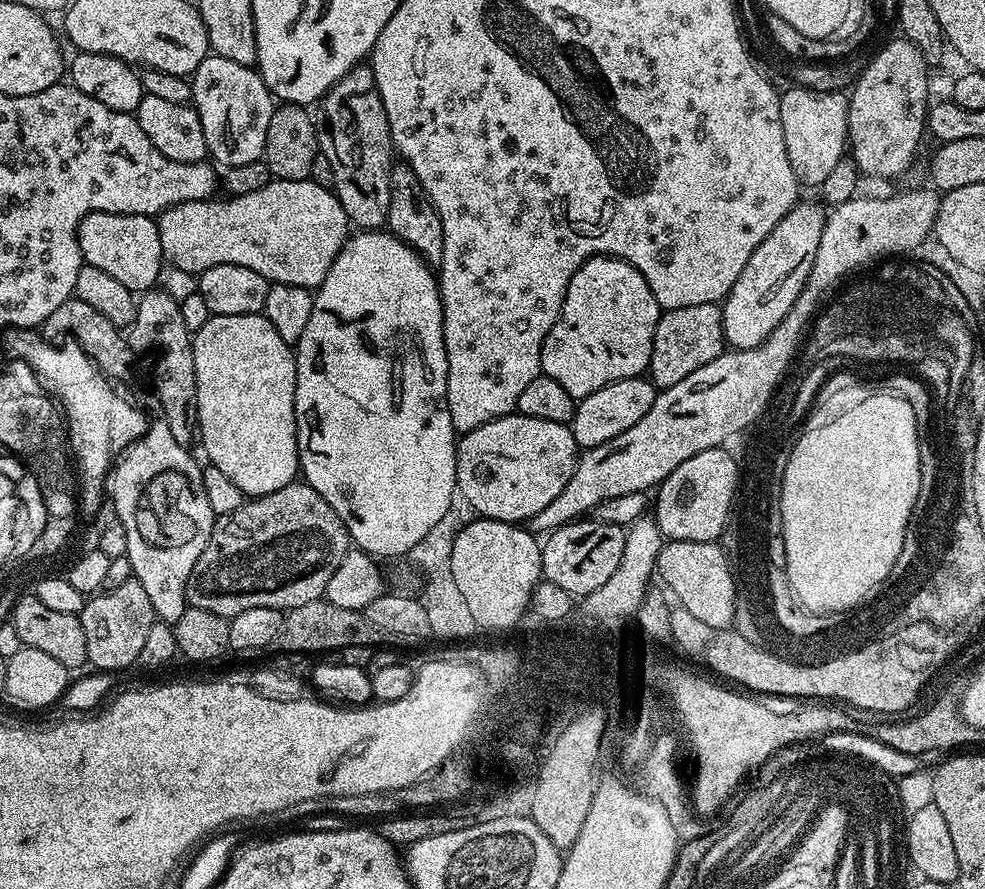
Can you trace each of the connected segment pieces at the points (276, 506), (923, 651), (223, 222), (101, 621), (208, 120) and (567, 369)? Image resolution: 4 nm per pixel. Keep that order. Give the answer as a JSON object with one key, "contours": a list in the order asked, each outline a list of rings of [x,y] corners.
{"contours":[[[[293,482],[265,496],[245,499],[238,510],[215,517],[213,532],[201,557],[194,563],[185,590],[187,603],[193,608],[210,610],[210,614],[234,617],[254,606],[270,606],[287,610],[306,606],[306,602],[321,599],[326,582],[338,570],[342,558],[350,551],[350,537],[344,520],[334,514],[334,506],[314,490],[314,486]]],[[[914,627],[901,630],[897,636],[892,636],[892,639],[879,639],[873,646],[863,647],[861,651],[846,655],[843,660],[828,663],[825,668],[792,668],[789,664],[779,664],[777,660],[771,660],[764,656],[764,652],[756,652],[756,648],[752,648],[751,644],[745,643],[745,640],[738,636],[732,636],[731,631],[720,630],[713,635],[712,644],[704,651],[703,659],[708,660],[709,666],[717,672],[715,675],[721,681],[731,682],[764,698],[813,696],[811,699],[816,702],[853,704],[864,712],[904,714],[919,698],[920,691],[928,684],[928,679],[944,663],[949,663],[947,646],[948,642],[943,641],[932,628]]],[[[273,178],[262,190],[220,199],[191,200],[160,213],[162,250],[169,265],[193,274],[223,264],[247,266],[272,284],[315,290],[350,235],[348,215],[335,191],[311,178]]],[[[136,579],[122,582],[118,590],[101,591],[85,599],[84,609],[78,615],[82,631],[86,633],[88,664],[93,669],[113,674],[119,673],[119,668],[128,668],[139,661],[150,626],[158,622],[145,587]]],[[[210,54],[192,73],[190,83],[191,103],[202,122],[208,156],[224,168],[243,166],[246,162],[261,159],[266,146],[266,130],[270,130],[274,97],[264,85],[259,71],[255,67],[247,68],[238,62],[230,62],[230,58]]],[[[615,256],[592,257],[576,271],[574,278],[570,278],[560,317],[554,322],[550,334],[546,334],[540,351],[541,373],[554,378],[554,382],[563,386],[566,394],[573,396],[577,402],[594,394],[594,390],[602,390],[602,386],[635,376],[643,377],[648,370],[654,346],[654,330],[658,326],[661,311],[660,303],[654,298],[646,278],[642,278],[634,266]]]]}

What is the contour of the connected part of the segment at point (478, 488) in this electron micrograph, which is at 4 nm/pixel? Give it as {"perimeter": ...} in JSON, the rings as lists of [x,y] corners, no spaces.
{"perimeter":[[[519,414],[503,416],[459,437],[456,446],[456,486],[466,494],[477,517],[520,524],[531,521],[538,510],[550,506],[550,502],[562,494],[566,482],[570,482],[570,474],[574,474],[577,459],[578,445],[569,425]]]}

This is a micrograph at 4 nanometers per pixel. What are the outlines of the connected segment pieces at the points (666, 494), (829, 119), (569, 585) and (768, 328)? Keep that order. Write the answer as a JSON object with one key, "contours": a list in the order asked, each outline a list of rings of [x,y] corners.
{"contours":[[[[721,446],[702,450],[694,458],[686,458],[674,474],[670,474],[655,489],[654,519],[658,530],[668,540],[682,542],[716,542],[721,539],[731,505],[728,501],[732,485],[738,478],[735,458]]],[[[791,86],[792,88],[783,89],[780,92],[780,113],[782,114],[782,138],[786,138],[786,154],[790,157],[790,167],[794,169],[796,179],[801,185],[819,186],[822,182],[826,182],[826,178],[834,171],[834,166],[838,166],[838,162],[846,155],[848,148],[848,96],[843,91],[837,92],[816,92],[813,89],[803,88],[799,86]]],[[[581,518],[573,520],[571,524],[563,524],[547,533],[543,541],[540,550],[543,579],[562,586],[562,590],[571,592],[573,597],[588,596],[598,590],[602,582],[608,581],[614,570],[618,570],[618,562],[622,562],[622,554],[626,550],[624,534],[625,529],[595,518]]],[[[797,202],[766,234],[762,246],[750,254],[746,270],[738,274],[738,282],[722,301],[724,309],[724,342],[729,349],[756,348],[786,318],[790,306],[798,298],[808,282],[808,275],[818,254],[818,242],[822,242],[825,209],[819,203]]]]}

